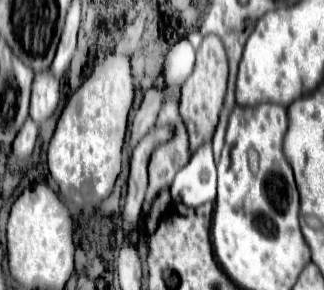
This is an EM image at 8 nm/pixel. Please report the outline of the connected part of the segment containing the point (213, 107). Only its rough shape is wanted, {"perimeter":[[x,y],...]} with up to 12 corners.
{"perimeter":[[216,36],[202,40],[182,84],[190,150],[210,142],[224,104],[228,62]]}

